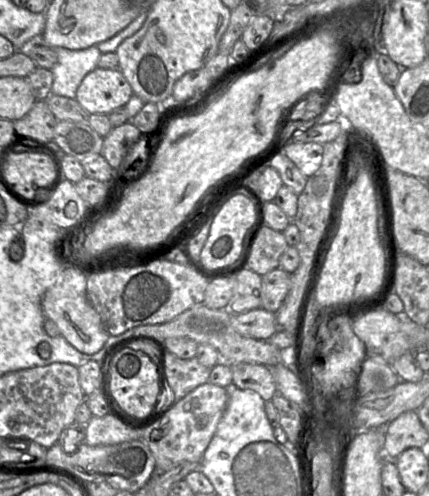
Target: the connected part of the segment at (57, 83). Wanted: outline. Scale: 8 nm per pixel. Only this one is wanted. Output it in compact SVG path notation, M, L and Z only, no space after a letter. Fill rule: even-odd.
M97 46L81 50L70 50L62 47L53 49L57 53L58 60L51 69L53 73L51 93L75 99L83 78L98 67L98 60L102 52Z

